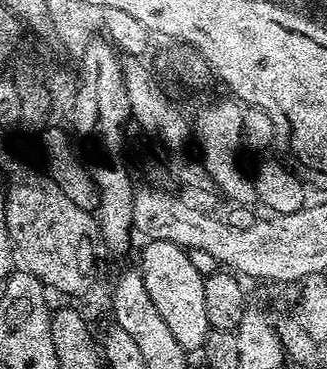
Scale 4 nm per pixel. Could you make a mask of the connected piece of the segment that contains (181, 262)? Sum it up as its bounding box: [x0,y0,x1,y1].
[139,241,211,351]

